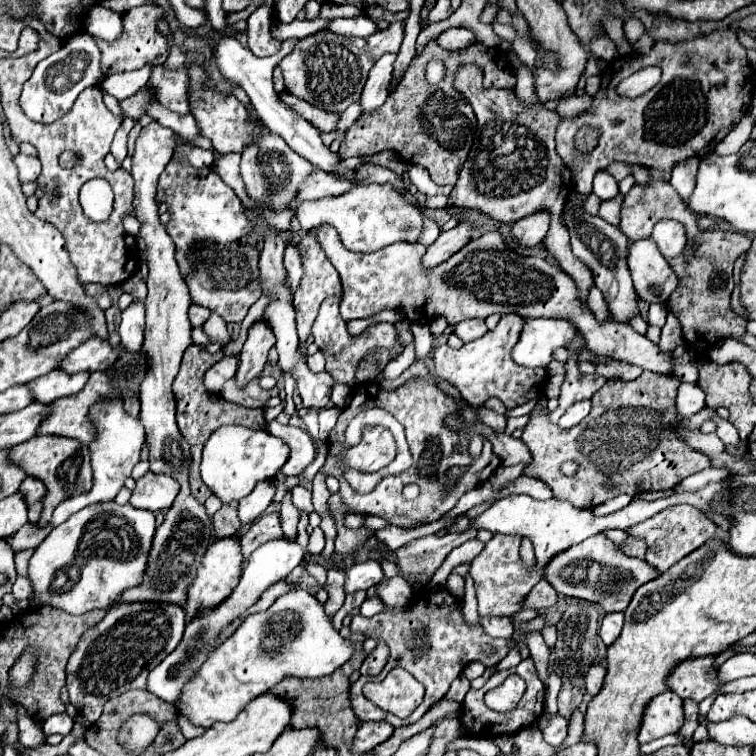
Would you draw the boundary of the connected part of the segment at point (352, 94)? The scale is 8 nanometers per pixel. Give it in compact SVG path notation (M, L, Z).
M391 23L389 29L375 33L371 37L341 37L337 33L329 31L317 31L315 35L309 35L307 39L297 41L293 51L283 57L279 63L283 77L285 77L285 89L305 101L309 101L315 107L321 107L325 111L343 113L349 105L357 103L365 85L365 77L369 69L373 67L373 61L381 57L381 53L395 53L399 51L399 45L403 41L403 23Z

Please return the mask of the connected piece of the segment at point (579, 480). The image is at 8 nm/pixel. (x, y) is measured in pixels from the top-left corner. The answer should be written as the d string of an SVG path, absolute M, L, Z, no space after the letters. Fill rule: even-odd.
M643 371L635 381L607 381L603 389L593 395L591 413L577 427L567 431L559 425L551 425L547 415L531 419L521 437L533 455L533 463L525 473L545 481L557 499L569 501L579 509L589 509L619 493L637 495L673 489L685 477L711 467L707 455L689 449L689 445L677 437L675 425L699 431L703 421L710 420L717 411L706 406L695 413L695 417L689 417L689 421L677 417L675 383L680 384L675 377L661 377L649 371ZM565 461L579 463L575 475L567 477L561 473Z

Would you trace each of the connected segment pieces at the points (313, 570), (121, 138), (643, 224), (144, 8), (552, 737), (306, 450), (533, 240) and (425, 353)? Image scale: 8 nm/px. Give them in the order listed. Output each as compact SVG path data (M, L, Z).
M303 560L301 565L307 572L314 577L322 586L324 586L327 579L327 569L321 564L309 565Z
M125 117L120 128L115 133L110 153L117 159L120 167L124 159L127 157L127 136L135 123L133 118Z
M654 170L653 181L649 187L639 187L639 183L635 183L635 187L625 195L623 199L623 207L621 207L621 223L619 229L629 237L629 241L639 241L641 237L651 237L653 227L657 221L661 219L673 219L683 223L687 232L688 242L692 245L695 239L703 233L703 229L699 227L699 215L695 215L693 211L689 211L689 207L685 207L677 195L677 191L663 181L662 172Z
M141 5L129 9L123 17L123 33L113 43L108 43L95 37L97 39L97 45L101 49L101 67L103 67L103 73L105 75L111 75L111 73L121 73L121 71L133 71L133 69L139 69L147 63L153 63L153 65L163 65L165 59L169 57L169 41L167 35L163 36L163 33L157 29L159 21L167 21L167 13L165 9L161 9L159 5Z
M553 715L551 723L543 729L543 739L553 747L561 747L565 737L567 737L567 719L561 715Z
M269 421L267 431L289 443L291 453L289 453L289 461L283 465L285 475L289 475L289 477L301 475L305 471L305 467L313 463L315 443L307 431L303 431L299 427L291 427L291 425L281 425L279 421Z
M531 213L531 217L523 217L513 225L513 239L517 239L525 247L533 247L543 241L549 231L549 213Z
M411 323L411 333L415 337L415 349L417 349L417 359L425 361L431 353L433 347L433 335L429 333L429 327L421 323Z

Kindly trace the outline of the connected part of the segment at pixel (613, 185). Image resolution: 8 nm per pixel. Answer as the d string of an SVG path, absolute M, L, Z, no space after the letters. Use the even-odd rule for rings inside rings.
M605 170L597 171L595 181L593 181L593 193L597 197L601 197L601 199L611 199L611 197L615 197L619 193L617 181Z

